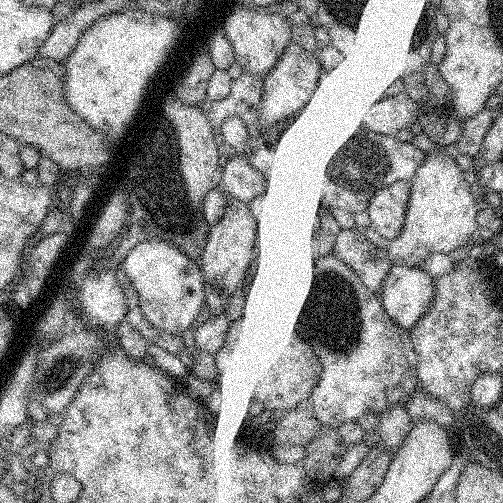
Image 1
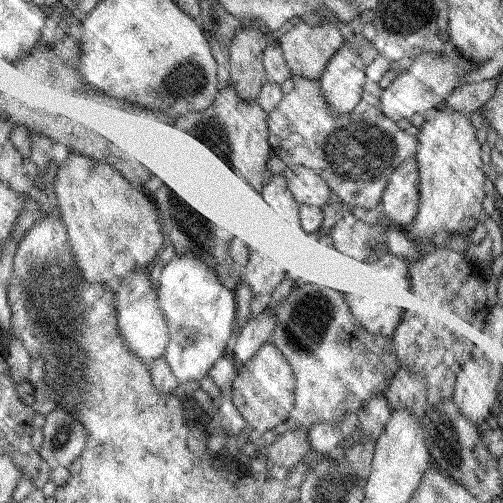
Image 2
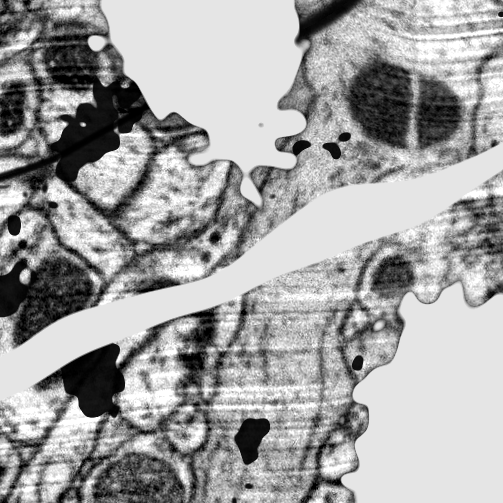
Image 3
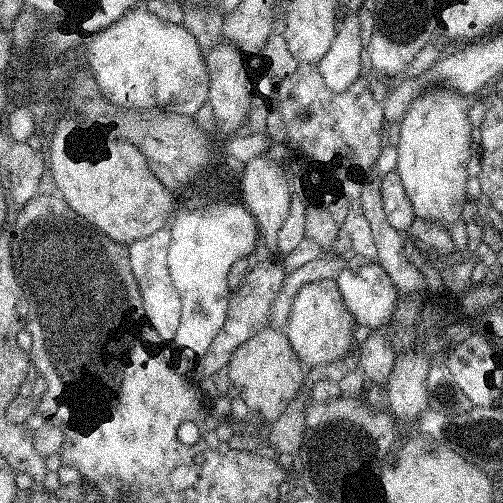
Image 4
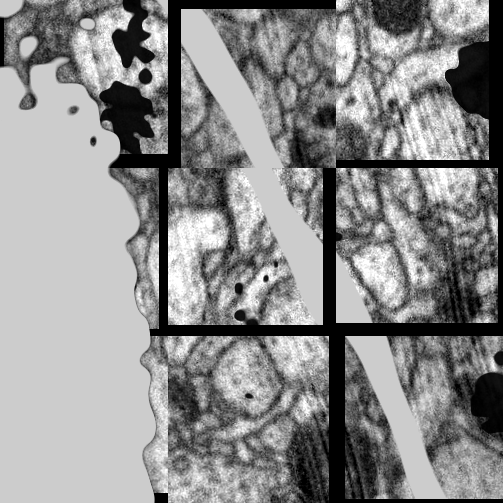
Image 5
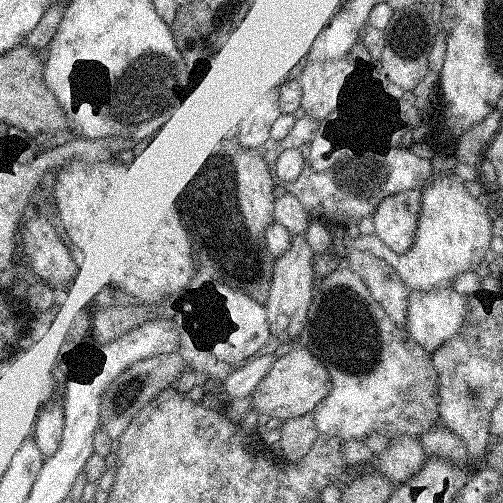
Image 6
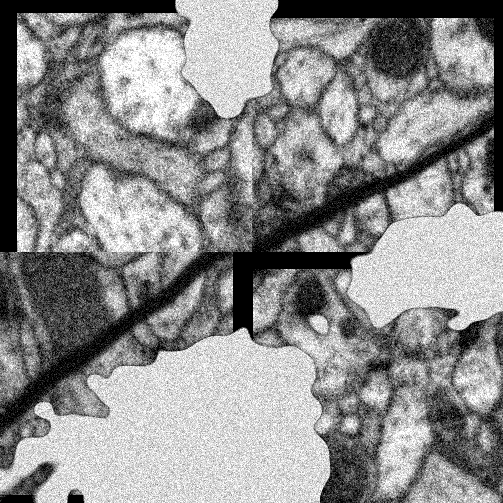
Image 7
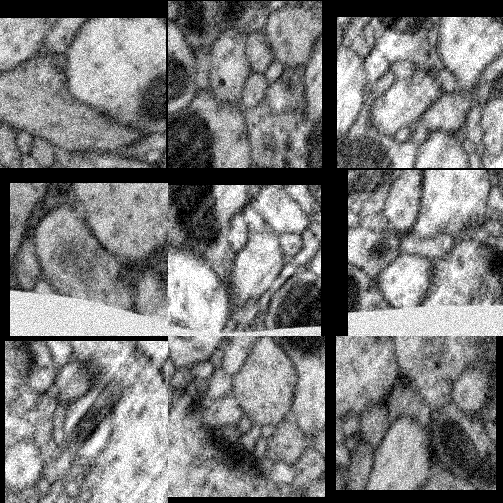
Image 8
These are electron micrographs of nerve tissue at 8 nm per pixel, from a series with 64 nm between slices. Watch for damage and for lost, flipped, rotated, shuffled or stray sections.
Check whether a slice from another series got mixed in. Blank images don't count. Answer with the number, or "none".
3

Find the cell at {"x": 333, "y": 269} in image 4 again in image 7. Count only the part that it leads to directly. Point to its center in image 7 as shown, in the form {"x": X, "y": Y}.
{"x": 260, "y": 311}

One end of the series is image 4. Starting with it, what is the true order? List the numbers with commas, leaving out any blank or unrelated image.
4, 5, 7, 2, 8, 1, 6

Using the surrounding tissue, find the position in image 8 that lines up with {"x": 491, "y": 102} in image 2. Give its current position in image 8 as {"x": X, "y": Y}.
{"x": 482, "y": 109}

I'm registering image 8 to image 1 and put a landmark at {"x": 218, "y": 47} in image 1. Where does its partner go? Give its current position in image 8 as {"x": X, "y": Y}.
{"x": 257, "y": 53}

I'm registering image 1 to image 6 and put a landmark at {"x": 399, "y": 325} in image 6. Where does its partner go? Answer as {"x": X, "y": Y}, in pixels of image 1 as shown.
{"x": 383, "y": 307}

